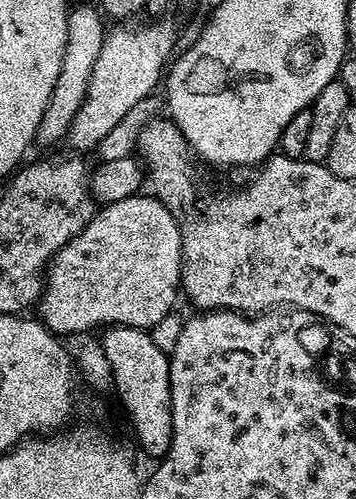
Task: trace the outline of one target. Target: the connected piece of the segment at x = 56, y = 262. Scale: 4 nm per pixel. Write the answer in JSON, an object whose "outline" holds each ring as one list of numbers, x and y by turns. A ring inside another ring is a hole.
{"outline":[[137,193,124,197,123,200,112,201,111,203,99,206,97,210,95,210,94,216,88,221,88,225,84,225,84,229,80,229,80,233,73,235,70,240,50,258,50,266,47,267,44,272,42,297,36,304,37,318,47,329,59,337,78,335,81,331,92,330,93,327,98,327,97,329,105,329,107,327,141,327,143,329,151,329,157,323,166,323,167,320,169,320,168,317,170,310,174,307,174,302,180,299,182,260,182,228,179,227,178,219,175,215,172,214,153,193]]}

